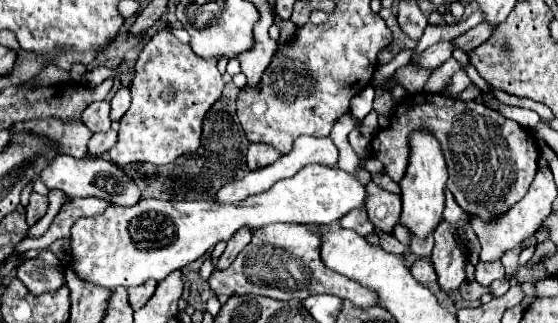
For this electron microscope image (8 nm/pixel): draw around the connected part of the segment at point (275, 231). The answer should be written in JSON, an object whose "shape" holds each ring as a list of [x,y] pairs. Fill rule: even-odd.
{"shape":[[[268,225],[252,233],[252,241],[238,253],[228,269],[218,269],[216,261],[214,271],[208,279],[210,289],[216,295],[266,295],[280,301],[306,299],[310,295],[328,293],[340,299],[350,299],[358,307],[376,305],[376,295],[366,287],[342,277],[324,267],[318,255],[318,235],[306,225]]]}

